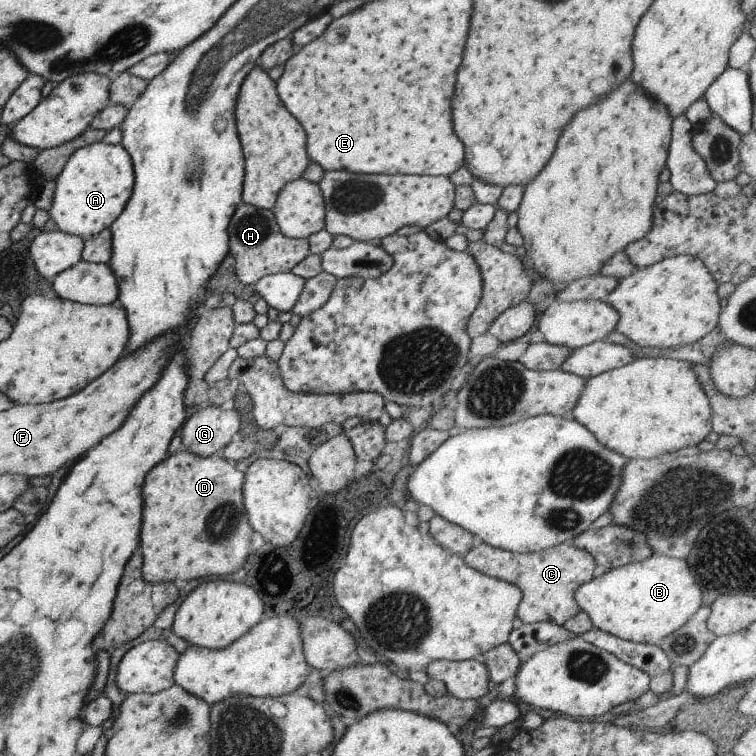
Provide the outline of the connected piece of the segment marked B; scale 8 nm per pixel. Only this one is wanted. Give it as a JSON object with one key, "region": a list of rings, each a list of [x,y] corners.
{"region":[[[653,554],[644,561],[630,562],[593,577],[575,589],[574,599],[580,611],[587,614],[593,627],[626,641],[658,645],[663,638],[681,628],[697,612],[697,608],[701,606],[701,588],[695,586],[695,578],[691,576],[689,566],[683,558],[667,558],[661,554]]]}

